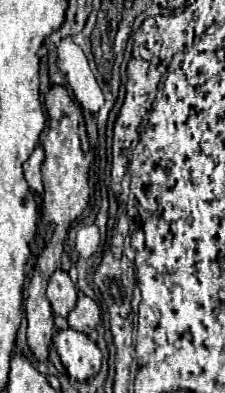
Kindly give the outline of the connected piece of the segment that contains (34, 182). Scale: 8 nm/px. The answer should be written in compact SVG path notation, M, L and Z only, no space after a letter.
M36 145L36 149L34 149L34 153L30 155L30 159L24 163L24 177L26 177L26 181L28 181L28 185L36 191L36 193L42 193L42 171L40 171L40 167L42 167L42 161L44 161L44 149L42 149L42 145Z

